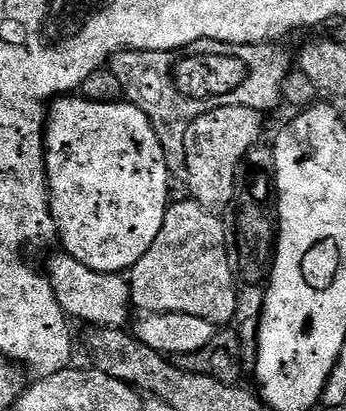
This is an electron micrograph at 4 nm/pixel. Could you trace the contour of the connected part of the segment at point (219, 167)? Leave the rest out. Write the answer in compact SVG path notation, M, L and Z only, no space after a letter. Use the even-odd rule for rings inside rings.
M231 106L198 116L186 132L186 185L191 201L211 214L223 215L236 198L236 183L249 154L264 134L265 115L254 108Z

